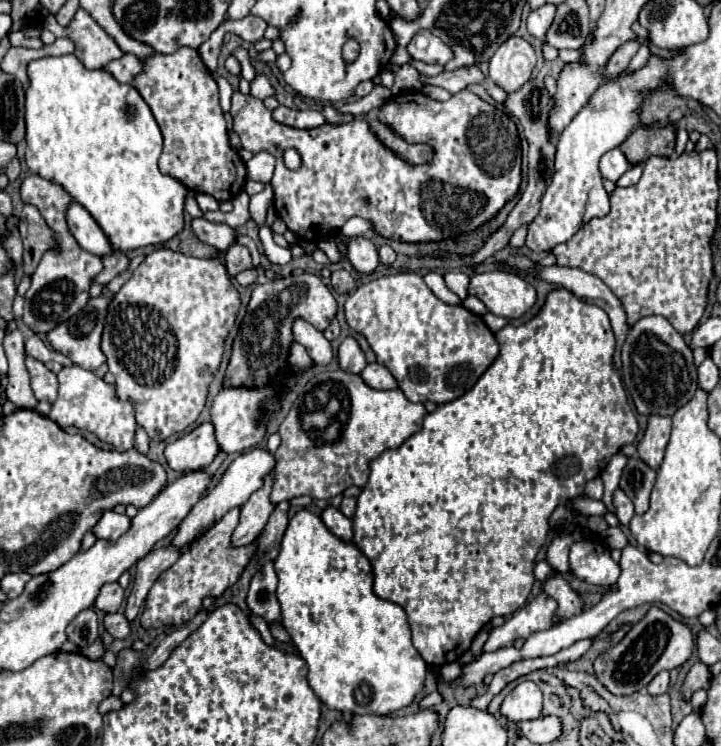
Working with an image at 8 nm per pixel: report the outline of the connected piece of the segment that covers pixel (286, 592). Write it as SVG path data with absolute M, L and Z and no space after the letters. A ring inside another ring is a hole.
M299 510L285 530L275 560L275 572L279 578L277 598L283 614L283 628L289 632L301 658L307 662L309 686L323 704L343 714L385 716L413 702L423 688L427 664L411 644L411 630L403 608L381 600L373 592L371 562L353 542L339 542L317 514Z

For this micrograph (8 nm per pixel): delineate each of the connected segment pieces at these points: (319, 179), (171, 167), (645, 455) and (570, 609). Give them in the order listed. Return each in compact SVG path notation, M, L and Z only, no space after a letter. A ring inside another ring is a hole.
M467 88L461 90L459 94L453 94L447 102L437 102L421 92L403 92L403 94L397 94L393 98L389 98L381 110L379 110L379 120L389 124L401 138L405 138L407 142L421 142L421 144L429 144L435 152L433 160L427 162L427 164L421 164L421 166L411 166L411 170L399 170L399 158L393 158L393 152L383 146L377 136L373 134L373 130L369 128L367 122L363 120L353 120L353 122L347 122L347 124L323 124L323 126L317 126L317 128L311 128L311 130L299 130L299 128L293 128L293 126L285 126L285 124L279 124L273 120L271 116L271 110L265 108L265 104L253 96L247 96L247 94L241 94L241 92L235 92L233 94L233 106L231 106L231 116L233 116L233 130L239 134L241 138L241 146L245 150L251 150L251 152L269 152L275 156L277 164L275 164L275 174L273 174L273 180L271 180L271 186L273 186L273 192L275 192L275 210L277 210L277 216L283 218L283 222L287 224L287 228L291 232L297 234L297 238L301 240L309 240L309 242L319 242L323 240L325 236L331 236L331 230L339 230L351 216L361 216L365 220L371 220L375 230L385 236L385 238L393 238L393 240L403 240L403 242L439 242L447 236L457 236L461 232L469 232L477 226L481 226L485 220L489 220L491 216L495 216L503 206L505 202L519 190L519 184L521 184L521 144L519 144L519 134L517 134L517 128L515 124L511 122L511 118L507 116L507 112L503 110L497 110L493 104L481 100L477 94L469 92ZM285 148L295 148L299 154L301 154L301 168L291 172L285 168L283 164L283 150Z
M179 48L175 54L153 54L143 60L145 70L133 80L143 100L149 104L165 146L159 158L159 170L177 178L185 188L203 192L215 200L233 200L245 186L245 162L229 144L223 110L219 104L219 86L203 66L197 50Z
M649 416L649 426L643 434L643 440L637 446L641 460L645 460L651 468L659 468L665 456L665 448L669 444L671 418L669 416Z
M559 572L551 574L543 584L543 592L549 598L555 598L555 602L557 602L555 624L565 622L567 618L583 612L583 596L569 584L569 580L563 574L559 574Z

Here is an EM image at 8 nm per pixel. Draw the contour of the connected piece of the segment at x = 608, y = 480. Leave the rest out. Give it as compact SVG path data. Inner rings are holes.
M615 454L611 458L611 462L607 464L607 468L601 472L601 478L603 478L603 484L605 484L605 494L603 494L603 504L607 506L609 512L615 514L615 504L613 504L613 492L617 490L617 484L619 484L619 478L621 478L621 470L625 466L627 458L623 454Z

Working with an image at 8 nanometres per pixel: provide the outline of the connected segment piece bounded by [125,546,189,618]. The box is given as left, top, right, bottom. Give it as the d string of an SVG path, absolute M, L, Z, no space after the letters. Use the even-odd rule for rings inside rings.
M165 546L161 550L155 550L155 552L149 552L143 560L139 560L137 564L137 576L135 576L135 584L133 584L133 592L127 600L127 610L125 610L125 616L137 616L139 614L139 606L141 602L145 600L149 588L153 586L153 582L159 578L159 574L163 570L167 570L171 564L177 562L177 558L187 550L189 546L177 550L177 548L171 548L171 546Z

